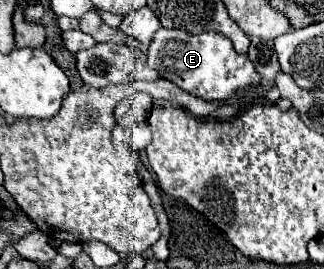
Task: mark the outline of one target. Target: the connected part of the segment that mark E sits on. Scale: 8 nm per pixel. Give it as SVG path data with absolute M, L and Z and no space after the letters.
M159 29L149 45L147 63L155 69L163 79L173 81L189 95L195 95L203 101L223 103L233 95L245 93L251 87L261 85L261 75L255 71L249 57L243 53L239 55L233 49L231 39L223 33L207 31L201 35L191 35L181 29Z

